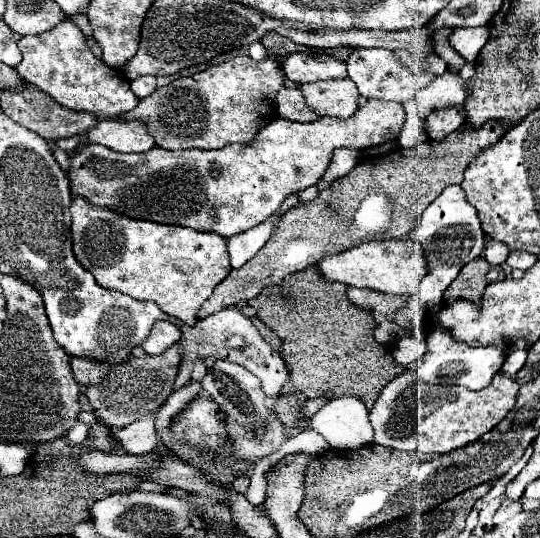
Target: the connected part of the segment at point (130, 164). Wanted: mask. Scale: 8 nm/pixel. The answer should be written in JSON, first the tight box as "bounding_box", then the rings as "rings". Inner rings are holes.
{"bounding_box":[71,99,405,237],"rings":[[[369,99],[353,117],[349,117],[347,121],[341,121],[341,119],[333,119],[333,117],[321,117],[317,121],[311,121],[311,123],[295,123],[295,121],[289,121],[289,119],[273,119],[269,125],[265,125],[255,137],[253,141],[249,143],[233,143],[229,147],[223,147],[223,149],[213,149],[213,151],[199,151],[199,149],[185,149],[185,151],[165,151],[161,147],[153,147],[145,153],[117,153],[117,151],[111,151],[107,147],[101,147],[101,145],[81,145],[75,153],[75,157],[71,157],[71,193],[73,195],[83,195],[89,203],[93,205],[101,205],[101,207],[109,207],[117,213],[125,213],[127,217],[133,217],[133,219],[147,219],[147,221],[157,221],[157,223],[171,223],[171,225],[183,225],[183,227],[191,227],[195,231],[215,231],[219,233],[221,237],[231,237],[231,235],[237,235],[237,233],[243,233],[259,223],[263,223],[267,217],[271,217],[283,203],[285,197],[289,197],[291,193],[295,191],[303,191],[311,185],[315,185],[319,181],[319,177],[325,173],[327,165],[329,165],[329,157],[331,157],[331,151],[335,147],[341,147],[341,145],[349,145],[351,149],[369,149],[369,147],[375,147],[375,145],[381,145],[385,141],[395,141],[401,127],[405,123],[405,109],[401,103],[387,103],[387,101],[379,101],[379,99]]]}

